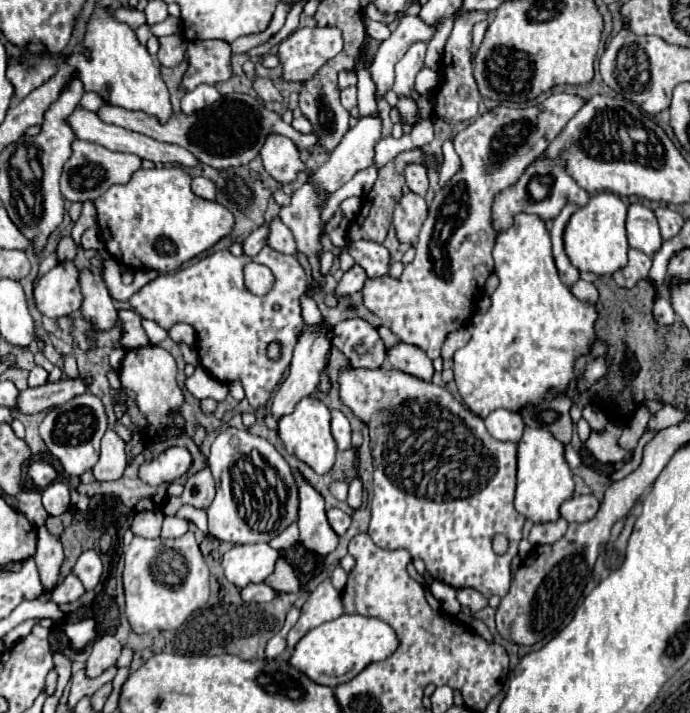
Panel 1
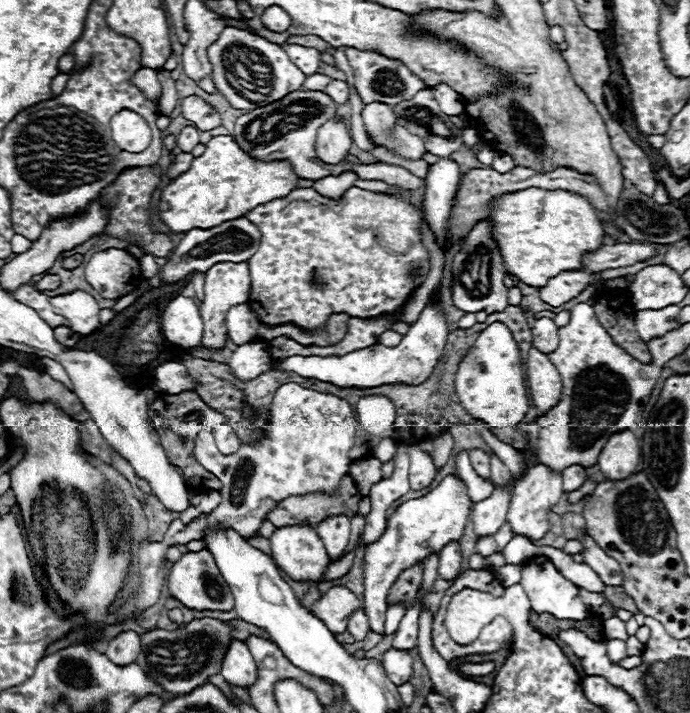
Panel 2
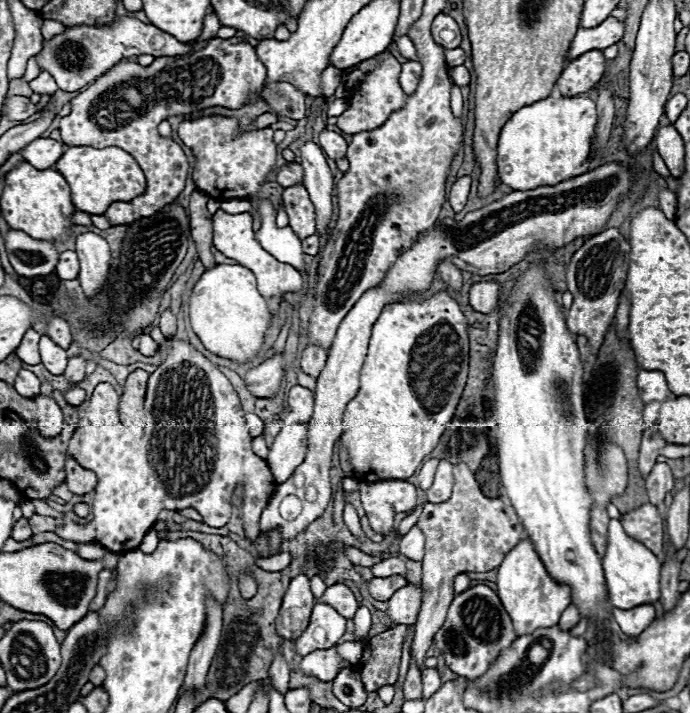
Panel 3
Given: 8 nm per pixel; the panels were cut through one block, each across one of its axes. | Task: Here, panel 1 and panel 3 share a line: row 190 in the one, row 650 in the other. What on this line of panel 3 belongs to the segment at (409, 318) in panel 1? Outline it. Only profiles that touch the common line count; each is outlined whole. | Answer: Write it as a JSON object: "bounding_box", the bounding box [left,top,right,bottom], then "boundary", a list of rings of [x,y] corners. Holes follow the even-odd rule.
{"bounding_box":[434,586,516,680],"boundary":[[[474,586],[466,592],[456,594],[448,608],[444,626],[434,636],[434,644],[444,654],[448,668],[454,674],[464,676],[468,680],[484,674],[484,670],[488,670],[488,666],[494,662],[500,650],[512,646],[514,640],[516,640],[516,634],[512,628],[512,620],[506,614],[496,592],[488,586]]]}

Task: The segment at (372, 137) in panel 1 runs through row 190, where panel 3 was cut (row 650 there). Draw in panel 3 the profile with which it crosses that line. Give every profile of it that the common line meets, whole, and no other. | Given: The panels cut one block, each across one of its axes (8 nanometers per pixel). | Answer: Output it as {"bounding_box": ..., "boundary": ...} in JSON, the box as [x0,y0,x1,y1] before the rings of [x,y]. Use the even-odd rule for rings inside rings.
{"bounding_box":[300,648,340,682],"boundary":[[[336,648],[330,650],[316,650],[312,654],[306,654],[300,662],[300,670],[304,676],[318,678],[322,682],[330,682],[336,678],[340,670],[340,658],[336,654]]]}

